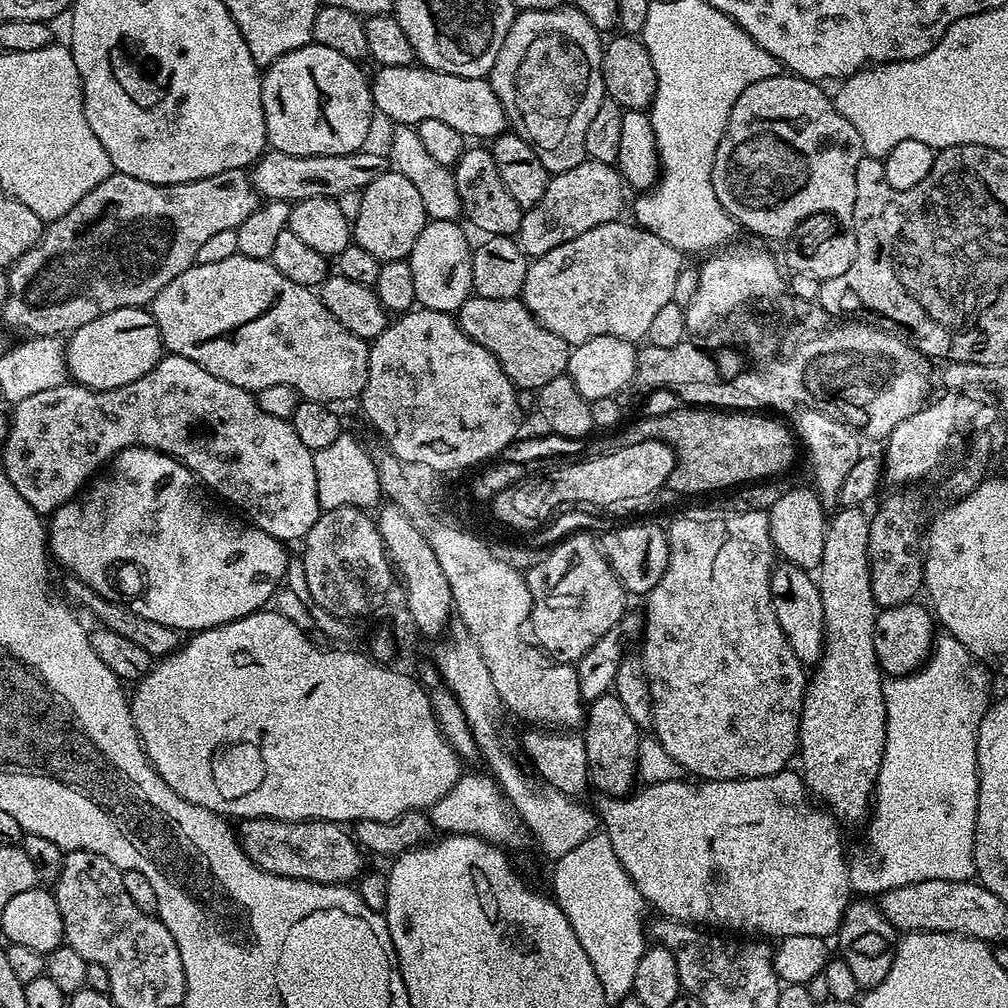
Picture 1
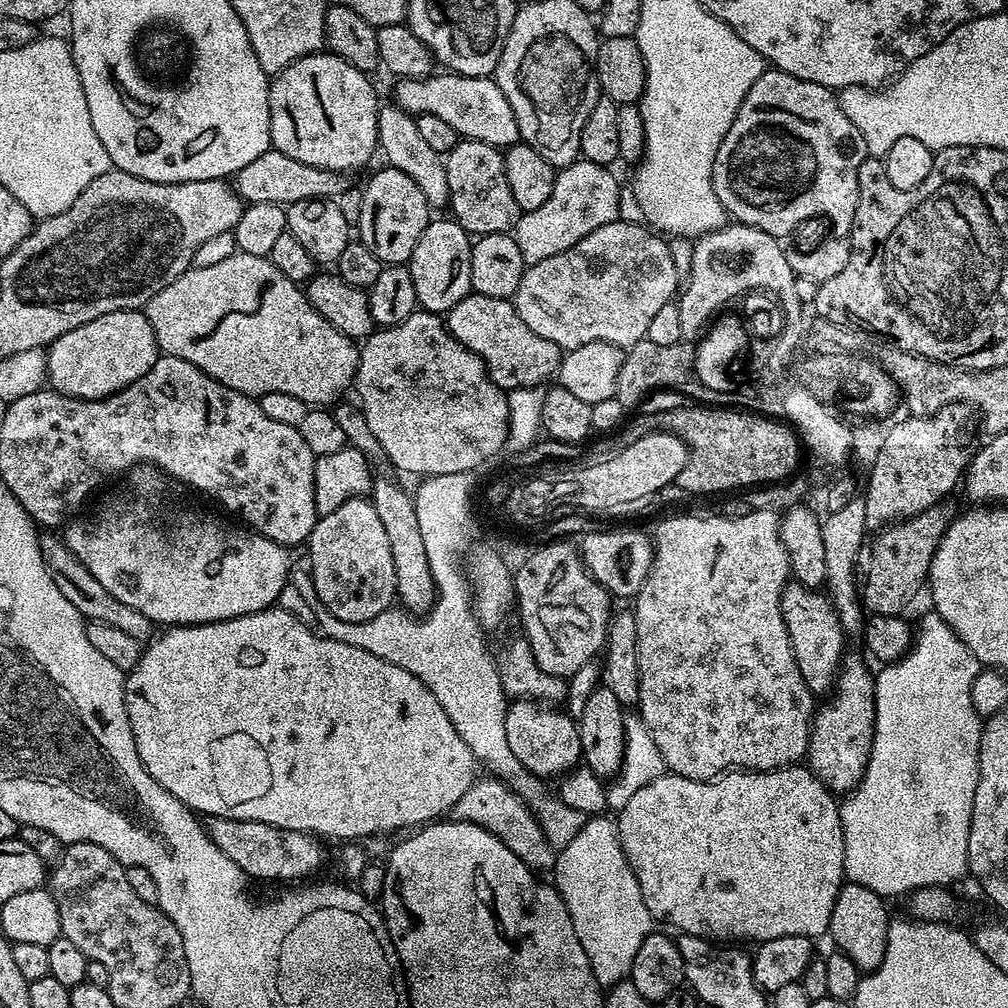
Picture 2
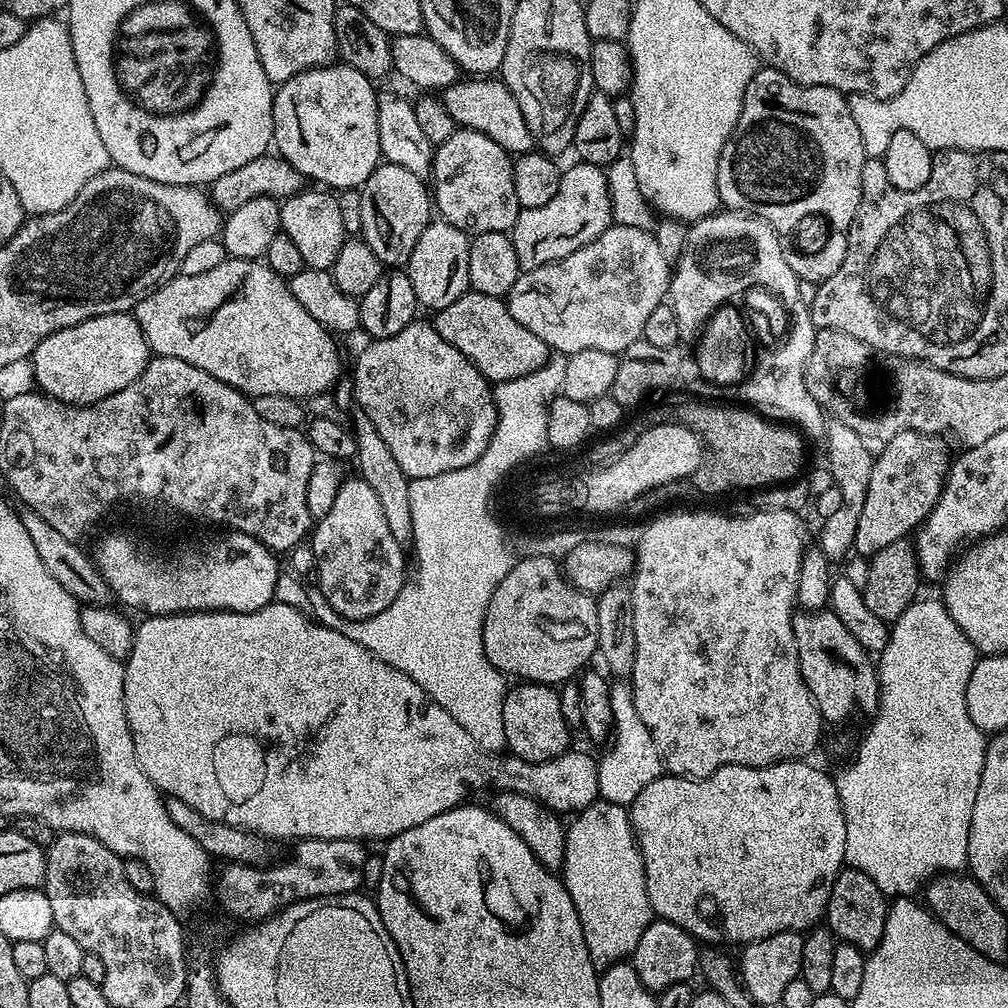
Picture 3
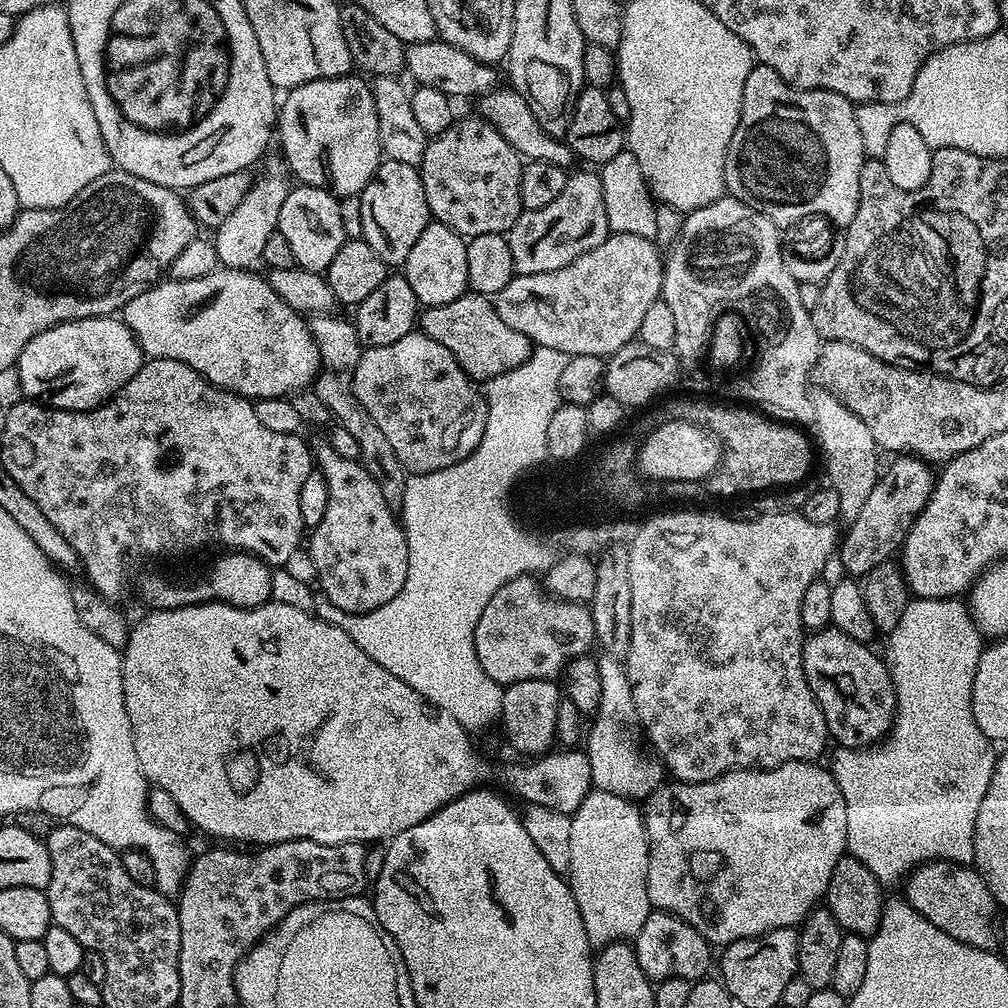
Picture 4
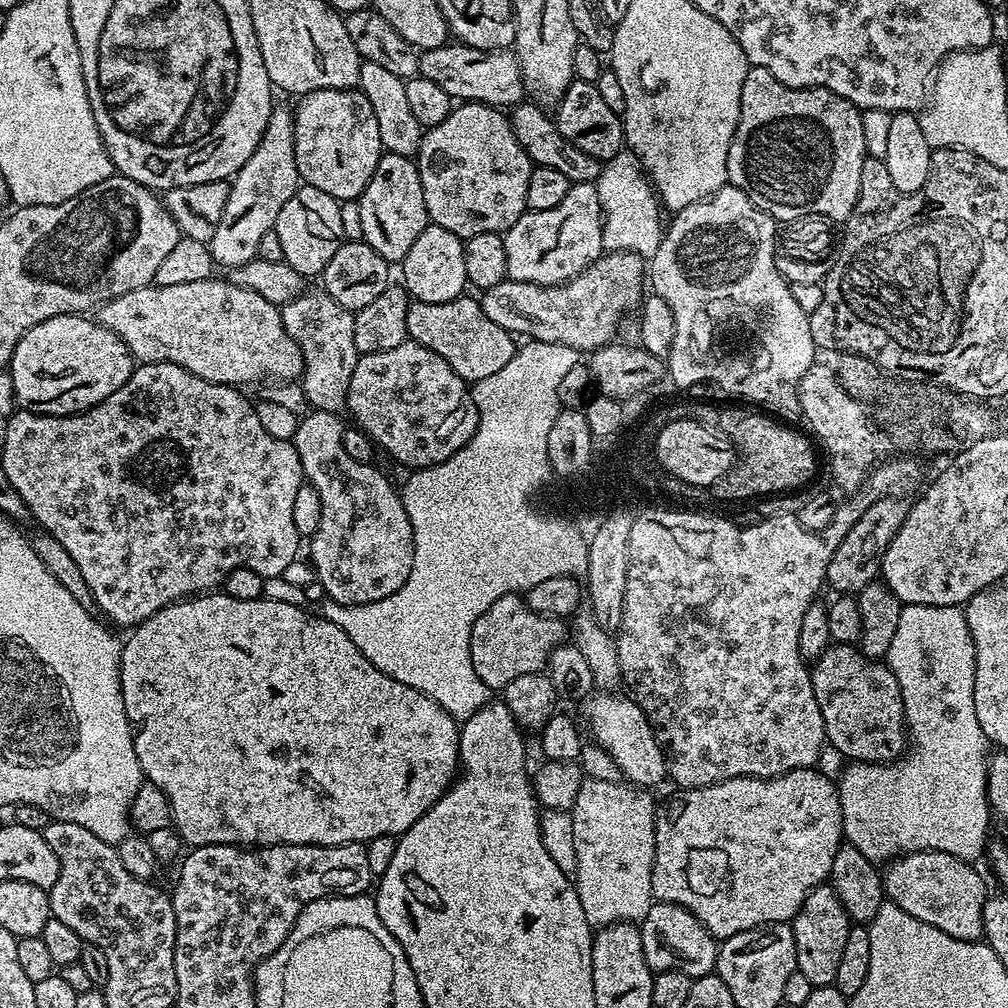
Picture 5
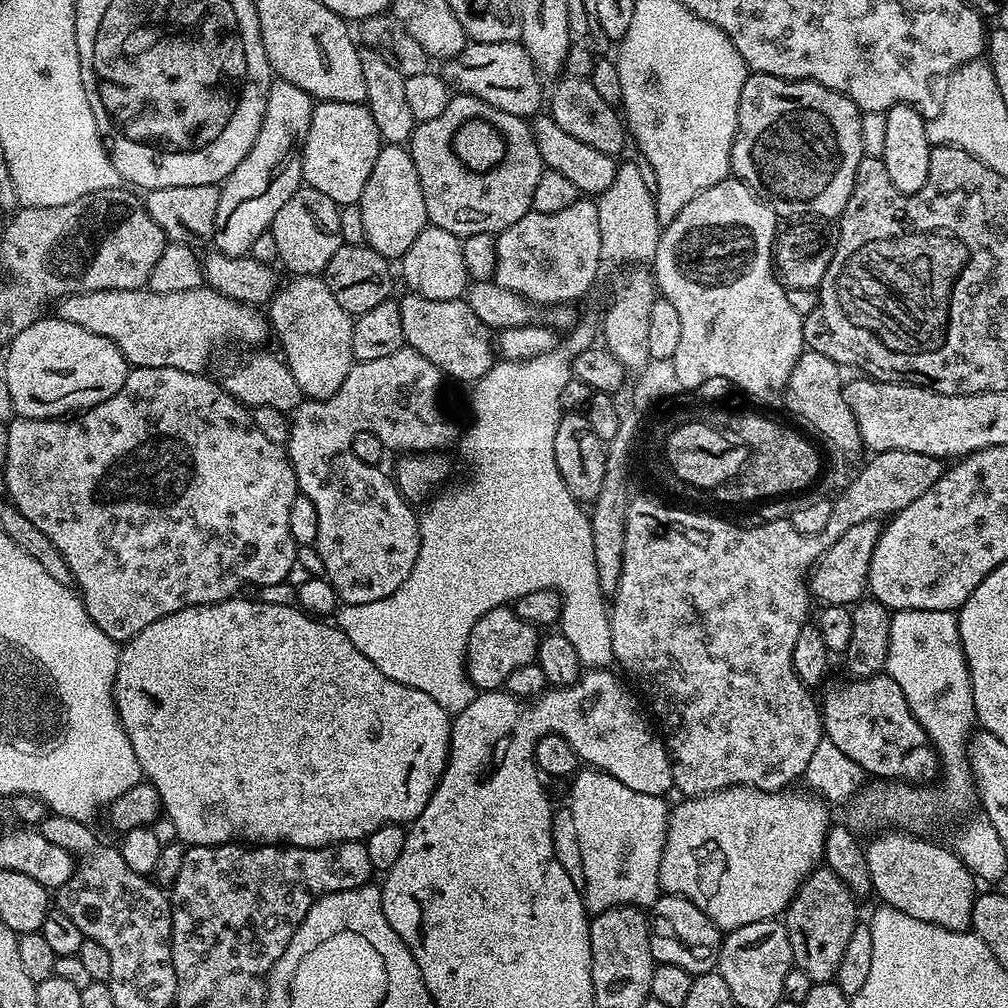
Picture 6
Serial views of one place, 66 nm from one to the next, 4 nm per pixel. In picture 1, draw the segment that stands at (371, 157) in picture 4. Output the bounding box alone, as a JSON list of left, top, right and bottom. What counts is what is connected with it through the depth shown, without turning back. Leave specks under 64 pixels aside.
[260,42,374,156]

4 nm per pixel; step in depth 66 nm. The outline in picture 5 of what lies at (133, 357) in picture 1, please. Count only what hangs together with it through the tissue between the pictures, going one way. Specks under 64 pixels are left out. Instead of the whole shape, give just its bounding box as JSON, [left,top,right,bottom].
[10,314,134,416]

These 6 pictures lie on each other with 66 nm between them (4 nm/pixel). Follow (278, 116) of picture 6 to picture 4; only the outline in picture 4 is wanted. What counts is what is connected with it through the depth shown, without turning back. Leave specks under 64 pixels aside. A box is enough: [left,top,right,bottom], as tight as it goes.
[215,159,290,269]

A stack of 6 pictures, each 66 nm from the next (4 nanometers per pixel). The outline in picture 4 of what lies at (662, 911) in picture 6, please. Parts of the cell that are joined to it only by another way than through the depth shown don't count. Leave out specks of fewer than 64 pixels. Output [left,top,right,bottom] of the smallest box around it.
[634,910,714,982]

